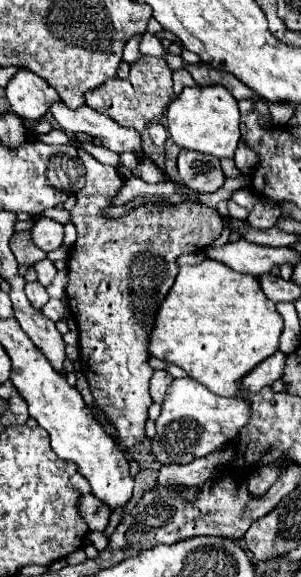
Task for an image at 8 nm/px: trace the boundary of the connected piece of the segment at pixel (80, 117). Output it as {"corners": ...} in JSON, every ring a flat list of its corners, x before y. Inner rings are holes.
{"corners":[[56,102,52,106,52,114,54,114,56,122,68,134,86,132,90,136,96,136,102,140,102,144,108,150,112,150,116,154,122,154,122,152,140,154,142,152,142,138,136,130,116,124,112,118,98,114,96,110,92,110,88,106,70,110,70,108,66,108,64,102]]}

